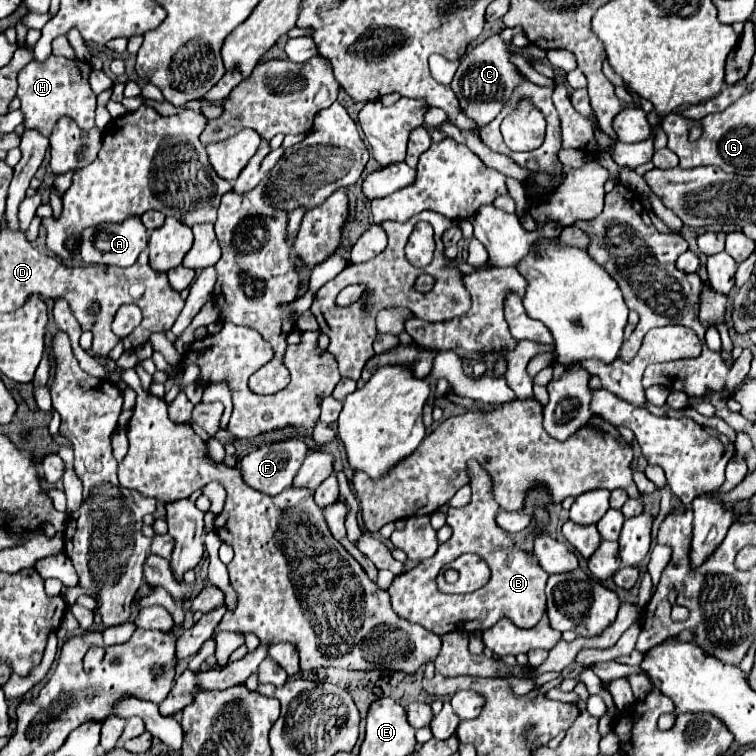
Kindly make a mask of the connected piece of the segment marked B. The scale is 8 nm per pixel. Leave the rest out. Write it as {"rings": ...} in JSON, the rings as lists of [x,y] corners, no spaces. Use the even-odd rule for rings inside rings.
{"rings":[[[476,460],[468,462],[468,478],[472,488],[470,502],[462,508],[450,508],[446,512],[446,524],[452,528],[450,540],[438,548],[434,558],[418,562],[418,566],[400,574],[392,582],[388,590],[392,608],[400,618],[406,618],[408,622],[416,622],[438,636],[456,630],[484,632],[496,626],[496,622],[502,618],[508,618],[518,628],[530,628],[538,624],[538,620],[544,616],[546,610],[544,586],[548,582],[548,574],[544,574],[544,570],[536,566],[536,560],[526,550],[518,548],[514,540],[496,524],[496,514],[500,506],[496,504],[492,494],[492,478],[480,466],[480,462]],[[464,552],[476,552],[488,562],[492,570],[492,578],[488,586],[476,590],[474,594],[464,594],[464,596],[440,592],[436,586],[436,576],[448,562],[462,556]]]}

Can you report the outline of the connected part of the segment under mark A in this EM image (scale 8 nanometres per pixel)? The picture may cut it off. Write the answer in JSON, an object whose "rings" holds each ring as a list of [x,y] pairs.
{"rings":[[[128,216],[120,224],[98,224],[92,228],[86,228],[76,240],[68,238],[64,244],[68,250],[78,250],[78,256],[84,264],[106,264],[106,266],[120,266],[128,268],[136,262],[140,252],[148,246],[148,234],[140,220],[140,216]]]}

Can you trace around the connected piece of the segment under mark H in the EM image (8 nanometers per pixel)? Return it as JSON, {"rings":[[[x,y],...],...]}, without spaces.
{"rings":[[[50,56],[44,62],[30,62],[18,74],[18,98],[22,102],[20,110],[26,116],[26,126],[40,130],[46,138],[52,134],[54,124],[62,116],[70,116],[82,130],[90,130],[94,126],[94,110],[96,110],[96,94],[88,84],[88,76],[92,66],[80,60],[68,60]]]}

